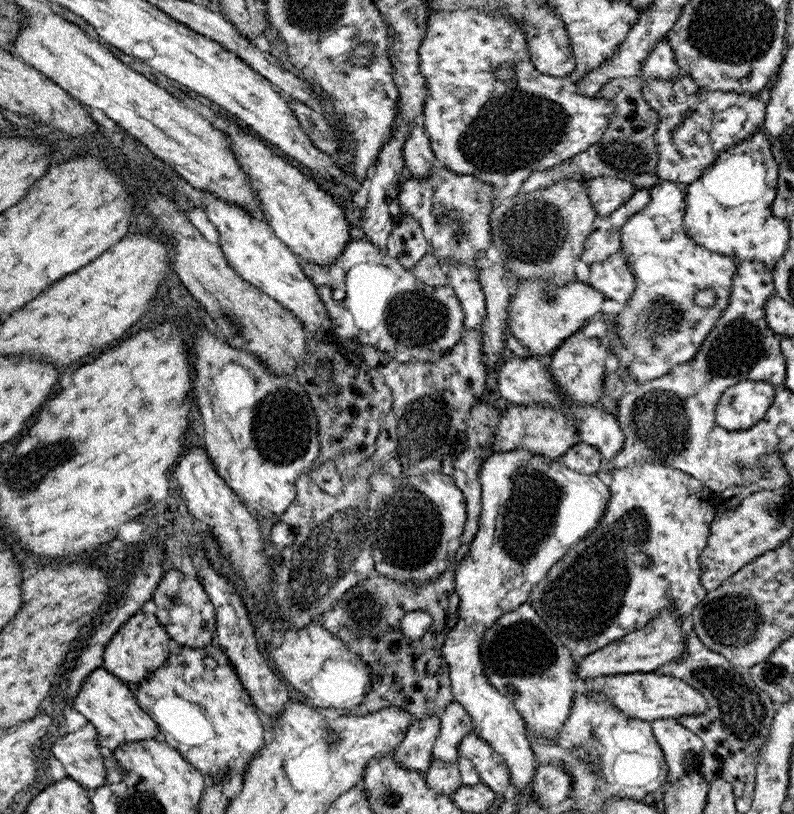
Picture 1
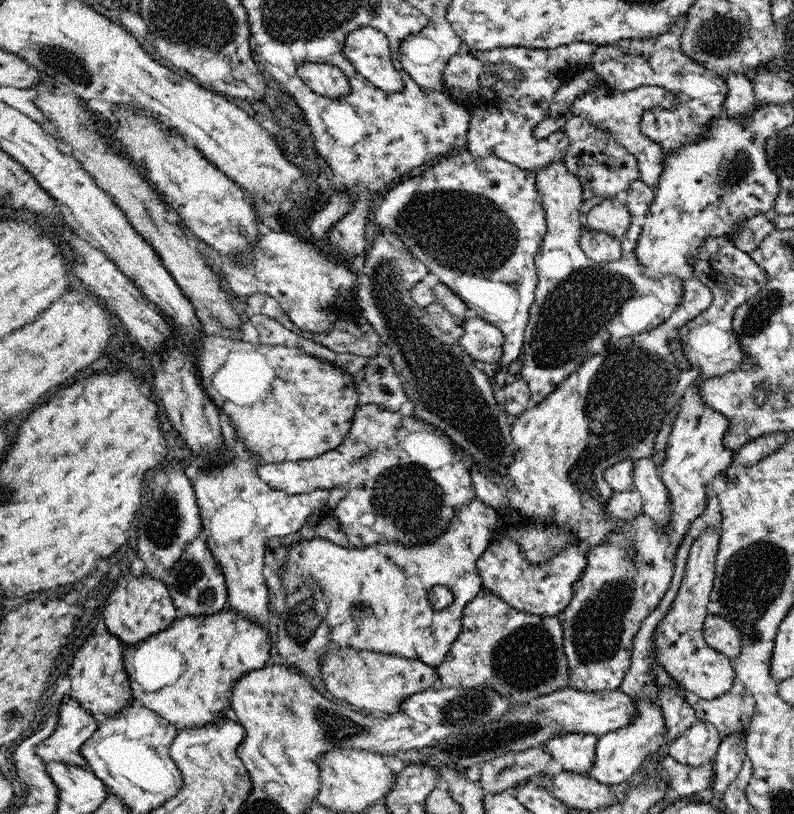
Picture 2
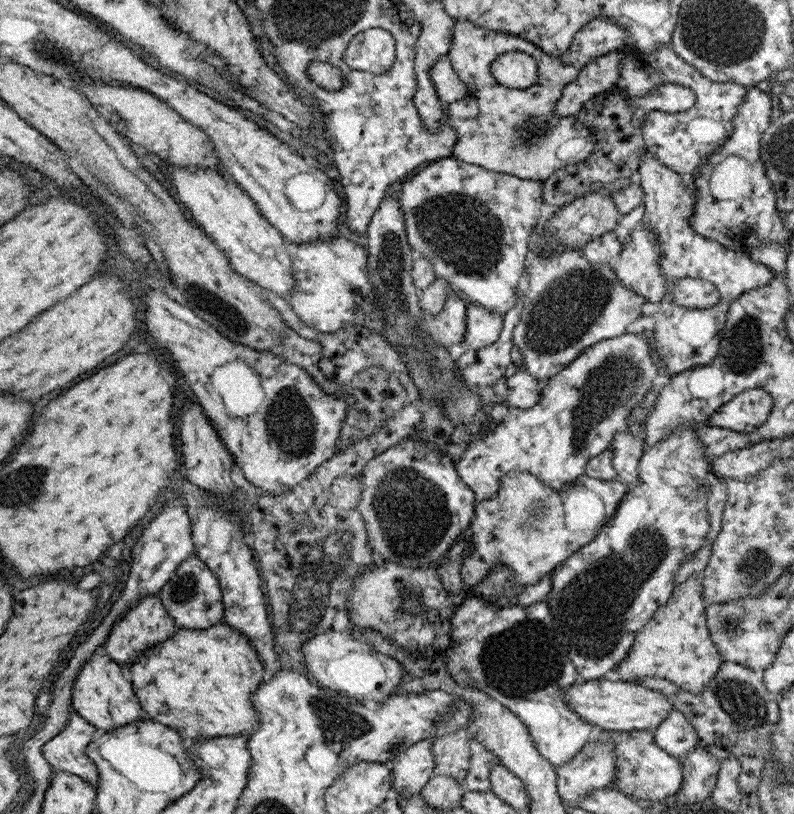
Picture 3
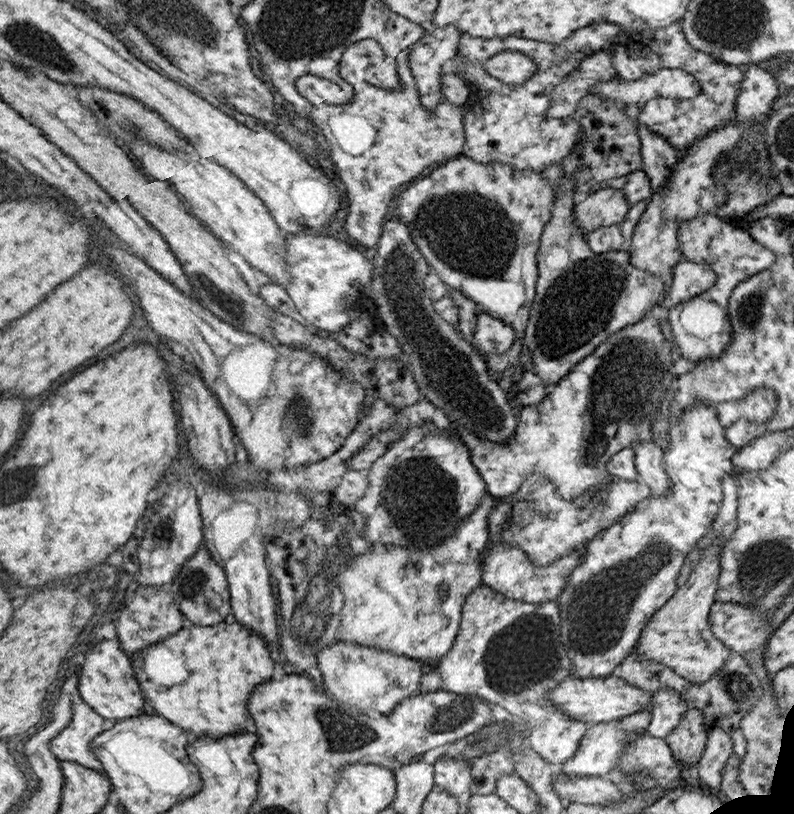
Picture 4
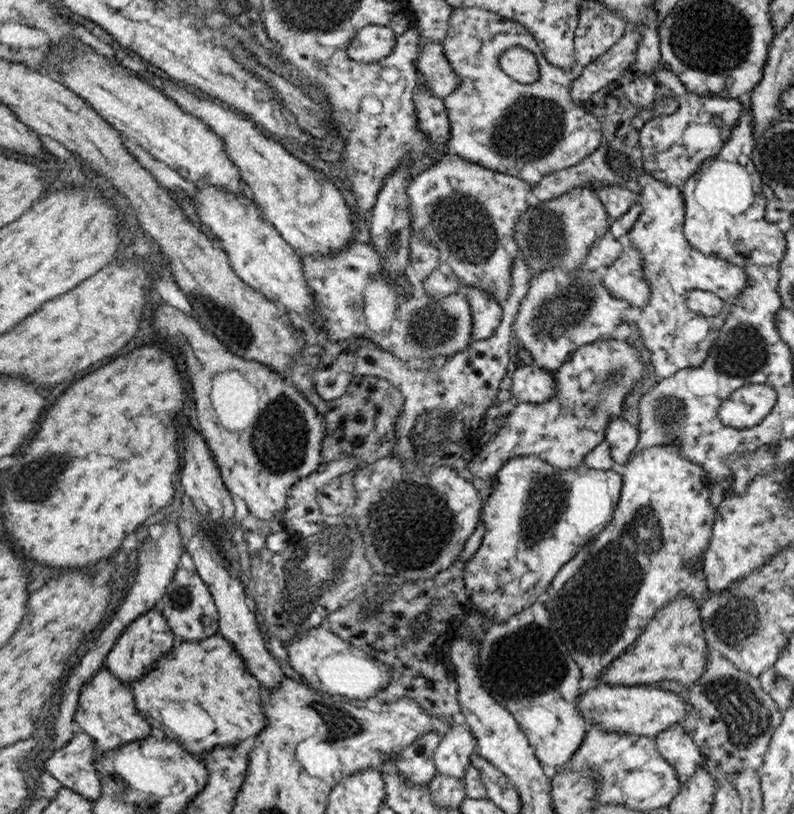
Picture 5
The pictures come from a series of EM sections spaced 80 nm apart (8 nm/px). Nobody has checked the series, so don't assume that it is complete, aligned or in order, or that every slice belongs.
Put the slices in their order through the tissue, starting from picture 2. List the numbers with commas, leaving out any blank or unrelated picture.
2, 4, 3, 5, 1

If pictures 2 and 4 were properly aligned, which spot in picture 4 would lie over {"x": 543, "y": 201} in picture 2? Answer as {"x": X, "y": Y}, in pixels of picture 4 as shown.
{"x": 544, "y": 194}

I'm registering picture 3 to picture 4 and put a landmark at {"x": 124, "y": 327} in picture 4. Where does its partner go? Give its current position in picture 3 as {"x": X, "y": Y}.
{"x": 121, "y": 343}

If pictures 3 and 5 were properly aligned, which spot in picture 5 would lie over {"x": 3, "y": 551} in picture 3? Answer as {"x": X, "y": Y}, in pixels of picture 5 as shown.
{"x": 13, "y": 551}

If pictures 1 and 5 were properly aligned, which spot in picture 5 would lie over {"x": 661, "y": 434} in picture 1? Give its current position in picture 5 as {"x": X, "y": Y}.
{"x": 665, "y": 431}

